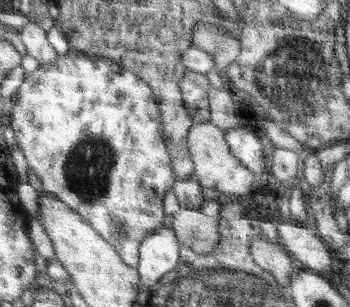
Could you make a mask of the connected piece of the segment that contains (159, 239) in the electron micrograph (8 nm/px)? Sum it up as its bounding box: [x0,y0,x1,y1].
[136,227,178,285]

